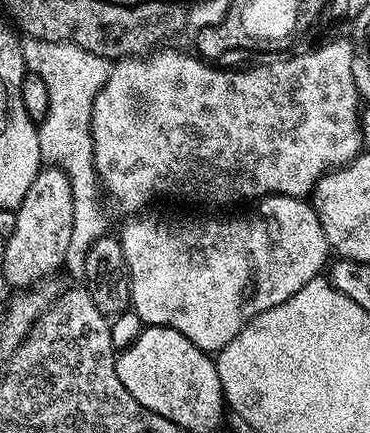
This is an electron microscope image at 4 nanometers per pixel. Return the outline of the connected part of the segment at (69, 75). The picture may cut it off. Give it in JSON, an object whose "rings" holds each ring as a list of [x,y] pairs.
{"rings":[[[24,37],[23,65],[28,71],[41,80],[45,80],[45,88],[49,88],[49,111],[51,114],[87,114],[87,106],[93,108],[99,89],[105,84],[109,73],[108,59],[95,56],[83,48],[77,48],[71,42],[46,42],[40,38]]]}

